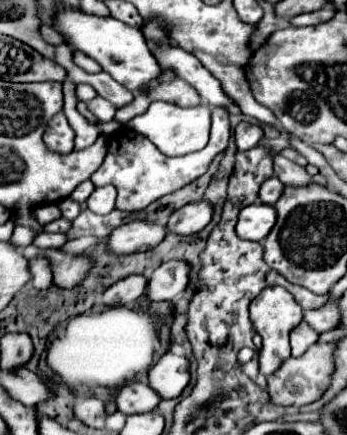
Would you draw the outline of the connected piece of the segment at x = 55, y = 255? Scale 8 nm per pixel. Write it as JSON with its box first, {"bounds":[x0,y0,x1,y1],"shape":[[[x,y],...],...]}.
{"bounds":[23,245,91,289],"shape":[[[33,245],[25,247],[23,249],[23,255],[29,259],[37,253],[43,253],[51,263],[53,263],[53,283],[59,285],[59,287],[65,287],[65,289],[71,289],[75,285],[79,285],[87,271],[91,269],[91,263],[87,259],[83,259],[81,255],[65,255],[61,253],[59,249],[47,249],[47,251],[41,251],[41,249],[35,249]]]}

